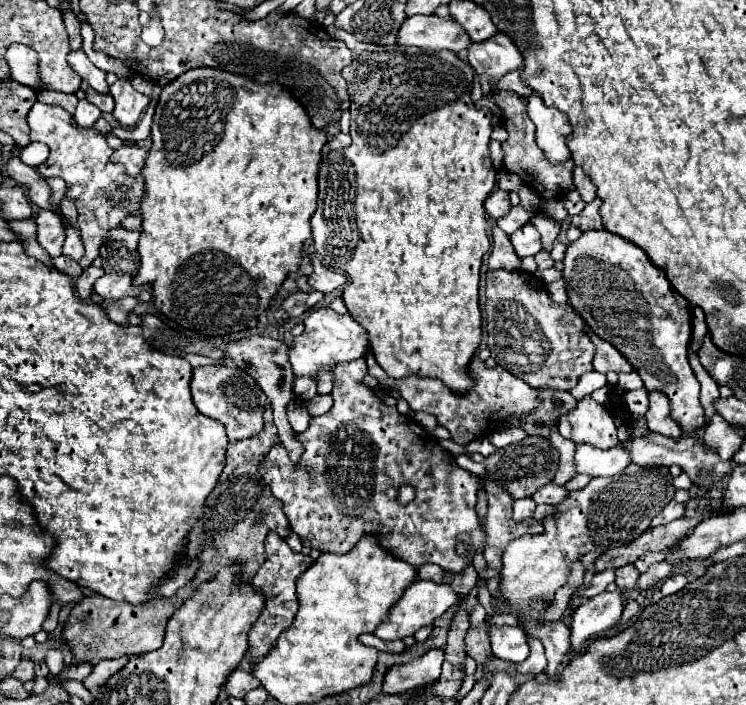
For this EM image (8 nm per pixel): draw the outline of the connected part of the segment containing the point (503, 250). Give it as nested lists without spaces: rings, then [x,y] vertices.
[[[498,227],[492,229],[492,251],[488,257],[488,269],[490,271],[494,271],[494,269],[516,271],[516,269],[520,269],[520,257],[514,253],[508,235]]]

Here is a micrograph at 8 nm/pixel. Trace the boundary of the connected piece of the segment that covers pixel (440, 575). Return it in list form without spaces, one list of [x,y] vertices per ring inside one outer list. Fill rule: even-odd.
[[[422,565],[418,567],[418,579],[428,579],[428,581],[434,581],[434,583],[444,583],[444,569],[440,565]]]

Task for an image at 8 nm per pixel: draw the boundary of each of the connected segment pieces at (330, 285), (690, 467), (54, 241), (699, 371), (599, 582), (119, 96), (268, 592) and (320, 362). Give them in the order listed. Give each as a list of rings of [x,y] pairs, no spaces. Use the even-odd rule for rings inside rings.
[[[310,253],[310,259],[312,259],[312,265],[314,265],[314,271],[312,275],[308,277],[308,283],[316,289],[316,291],[322,291],[322,293],[330,293],[334,289],[338,289],[340,285],[346,283],[346,277],[342,273],[336,273],[336,271],[330,271],[328,267],[324,267],[312,253]]]
[[[648,431],[644,437],[630,437],[628,441],[618,443],[618,447],[626,449],[626,453],[630,453],[630,461],[636,465],[680,465],[690,475],[694,485],[704,489],[720,483],[730,473],[730,463],[708,451],[702,443],[702,437],[680,437],[680,441],[672,441],[670,437]]]
[[[40,209],[36,215],[36,225],[38,225],[38,243],[48,251],[48,255],[50,257],[62,255],[62,241],[66,231],[62,217],[54,211]]]
[[[690,351],[690,365],[702,385],[702,391],[700,391],[700,401],[702,401],[702,407],[706,411],[706,415],[716,415],[716,401],[720,399],[720,391],[718,391],[718,385],[712,381],[712,377],[702,369],[702,363],[698,361],[698,355]]]
[[[606,569],[606,571],[602,571],[602,573],[596,573],[596,575],[592,577],[592,581],[590,581],[590,587],[584,589],[584,591],[580,591],[580,593],[576,593],[576,595],[594,597],[594,595],[602,593],[602,591],[604,591],[610,583],[614,583],[614,581],[616,581],[616,569]]]
[[[118,79],[116,83],[112,83],[110,85],[110,93],[112,93],[114,101],[116,101],[116,107],[112,111],[112,115],[116,117],[116,121],[122,127],[136,125],[138,119],[140,119],[140,115],[144,113],[144,109],[150,103],[150,97],[138,93],[132,87],[130,79]]]
[[[270,531],[270,535],[264,541],[266,545],[266,561],[264,565],[258,569],[258,573],[254,575],[254,579],[250,581],[250,585],[264,593],[264,609],[260,613],[260,617],[256,619],[256,623],[250,629],[248,635],[248,653],[246,653],[246,663],[252,667],[254,663],[258,663],[260,659],[264,659],[264,655],[274,647],[276,639],[280,637],[280,633],[284,633],[290,625],[292,619],[296,617],[298,611],[298,599],[296,599],[296,579],[312,565],[312,557],[304,555],[304,553],[294,553],[286,539],[278,537],[276,531]]]
[[[330,307],[310,311],[304,317],[304,333],[294,337],[288,359],[296,377],[318,377],[320,369],[330,371],[334,365],[344,361],[362,359],[368,351],[368,335],[362,325],[358,325],[350,315],[338,315]]]

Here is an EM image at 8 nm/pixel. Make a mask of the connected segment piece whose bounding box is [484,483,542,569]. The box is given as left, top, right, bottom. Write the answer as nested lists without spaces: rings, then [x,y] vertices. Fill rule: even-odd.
[[[486,483],[488,493],[488,513],[484,521],[484,531],[488,535],[488,545],[484,549],[484,559],[490,569],[502,567],[502,553],[506,545],[526,533],[542,533],[542,523],[536,519],[526,519],[520,523],[512,518],[512,501],[506,489]]]

